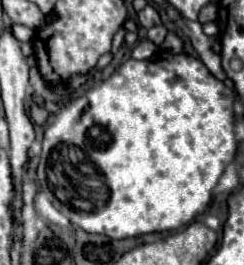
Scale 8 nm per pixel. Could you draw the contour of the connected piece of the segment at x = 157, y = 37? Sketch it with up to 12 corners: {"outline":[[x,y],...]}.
{"outline":[[163,24],[147,30],[149,38],[155,46],[161,46],[167,28]]}

